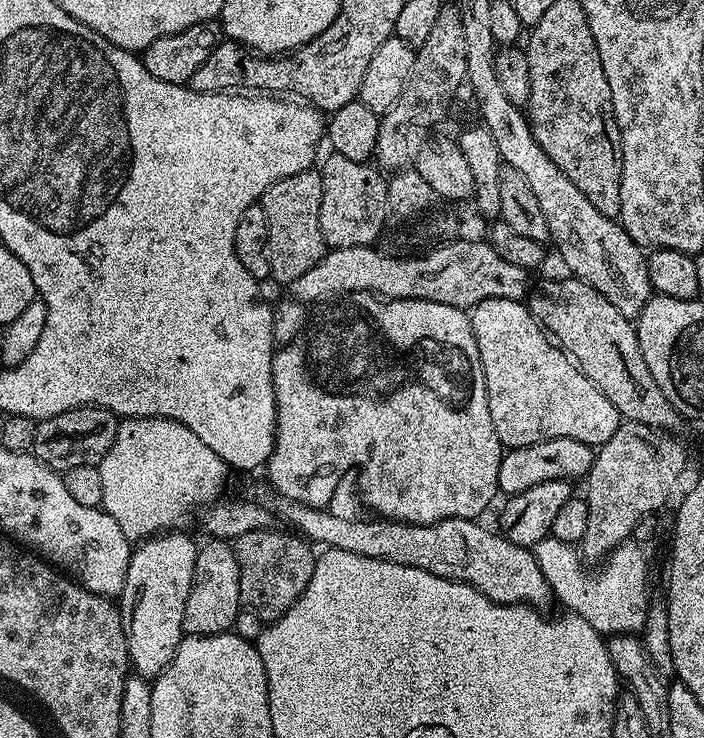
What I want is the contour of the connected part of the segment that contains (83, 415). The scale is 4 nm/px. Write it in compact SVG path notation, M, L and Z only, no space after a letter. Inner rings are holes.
M105 408L66 410L66 414L46 418L35 425L30 452L47 468L55 468L61 474L74 466L99 465L101 458L110 450L110 446L114 446L119 425L118 417Z

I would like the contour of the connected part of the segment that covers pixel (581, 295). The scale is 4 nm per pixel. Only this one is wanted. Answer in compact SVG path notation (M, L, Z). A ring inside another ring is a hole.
M567 279L548 280L537 288L535 285L526 300L532 315L568 353L580 373L610 398L625 421L661 430L676 430L682 424L682 417L666 394L662 394L658 382L654 382L642 346L638 346L635 323L615 306L610 306L610 302L606 302L606 298L602 298L602 294L585 280Z

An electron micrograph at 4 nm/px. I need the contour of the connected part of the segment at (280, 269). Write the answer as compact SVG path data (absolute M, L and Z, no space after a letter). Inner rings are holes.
M319 171L290 174L290 178L274 182L274 186L265 190L262 203L268 227L271 279L290 286L295 280L302 278L306 270L314 270L326 251L322 238L322 222L318 218L318 214L322 214L322 178Z

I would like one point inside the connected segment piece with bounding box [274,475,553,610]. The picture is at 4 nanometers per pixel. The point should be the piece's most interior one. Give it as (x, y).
(456, 549)

